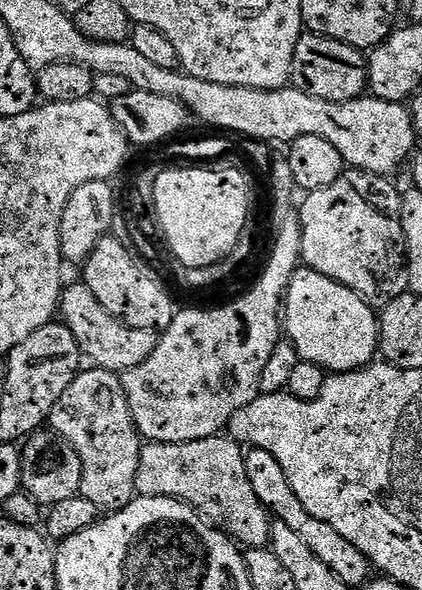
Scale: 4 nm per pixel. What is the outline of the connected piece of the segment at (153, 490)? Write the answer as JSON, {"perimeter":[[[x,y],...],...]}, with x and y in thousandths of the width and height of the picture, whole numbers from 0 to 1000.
{"perimeter":[[[500,737],[493,744],[448,751],[353,749],[332,771],[322,831],[332,839],[429,846],[491,875],[505,888],[531,886],[528,898],[562,922],[588,931],[633,929],[645,910],[637,868],[592,822],[571,753],[557,742],[531,742]]]}

